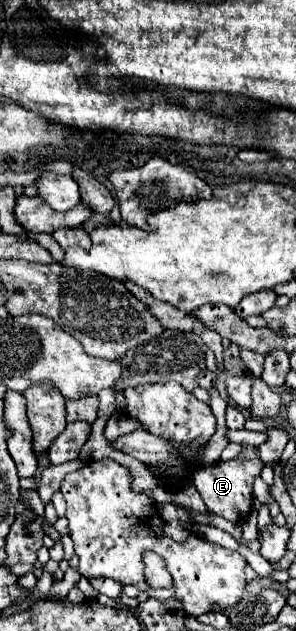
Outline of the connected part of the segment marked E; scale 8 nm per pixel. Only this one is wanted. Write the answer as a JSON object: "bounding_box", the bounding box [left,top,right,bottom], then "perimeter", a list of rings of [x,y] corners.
{"bounding_box":[192,446,263,522],"perimeter":[[[245,446],[249,453],[228,461],[220,461],[213,466],[199,466],[192,475],[192,482],[201,494],[205,506],[209,512],[215,512],[217,516],[223,516],[231,522],[245,522],[249,518],[251,506],[253,506],[253,478],[259,476],[263,463],[259,458],[258,448]]]}

